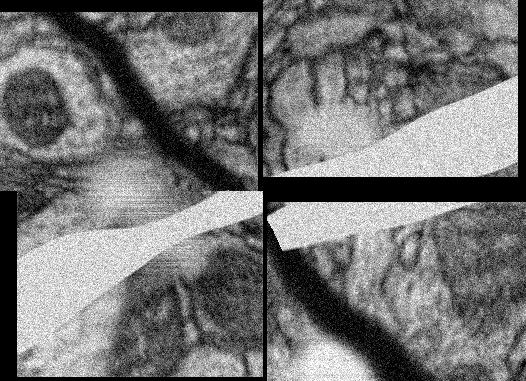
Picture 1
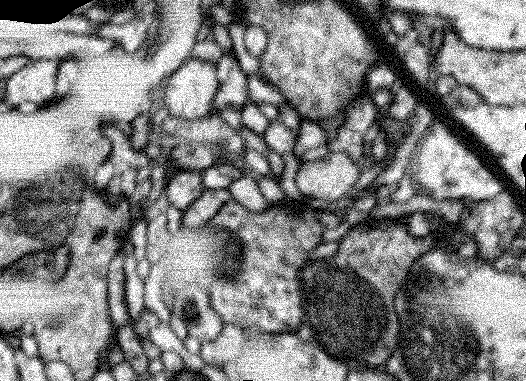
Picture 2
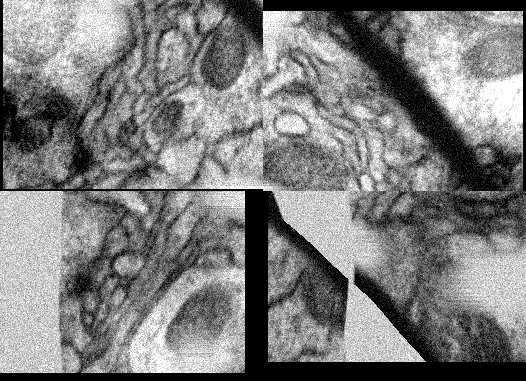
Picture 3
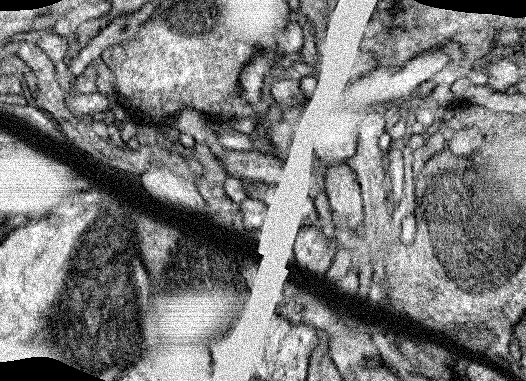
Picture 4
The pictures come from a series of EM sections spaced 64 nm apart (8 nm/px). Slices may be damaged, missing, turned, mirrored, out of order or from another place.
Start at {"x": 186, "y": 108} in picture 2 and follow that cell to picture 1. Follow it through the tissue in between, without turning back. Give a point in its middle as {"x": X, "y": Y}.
{"x": 290, "y": 99}

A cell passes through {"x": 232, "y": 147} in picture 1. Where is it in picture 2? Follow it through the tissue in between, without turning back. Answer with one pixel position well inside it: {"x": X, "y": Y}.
{"x": 193, "y": 156}

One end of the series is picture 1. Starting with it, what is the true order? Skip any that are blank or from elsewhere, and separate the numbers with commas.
1, 4, 3, 2

